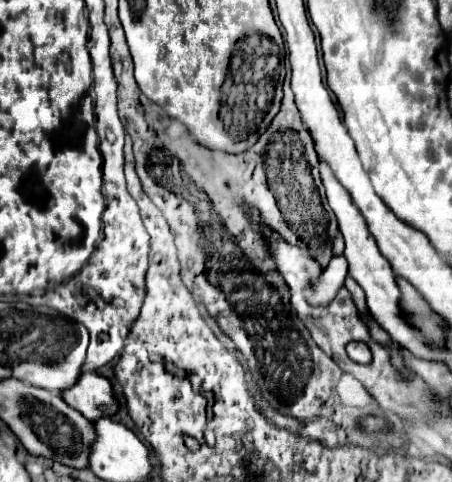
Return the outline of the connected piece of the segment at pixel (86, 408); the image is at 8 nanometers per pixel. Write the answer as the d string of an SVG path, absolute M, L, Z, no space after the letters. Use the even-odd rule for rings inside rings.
M82 373L76 385L62 393L68 405L76 407L88 421L98 421L100 417L114 417L118 413L118 399L114 395L112 383L98 373ZM100 407L108 407L110 413L104 413Z

